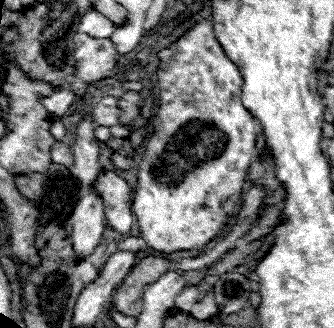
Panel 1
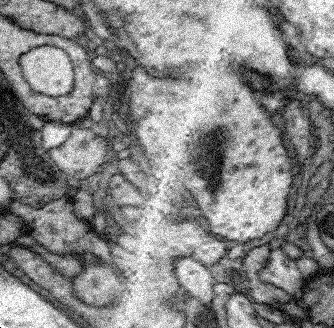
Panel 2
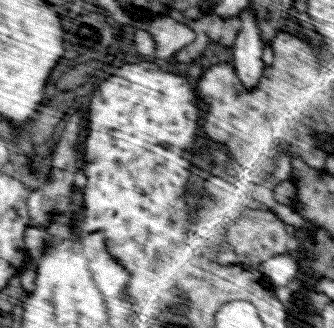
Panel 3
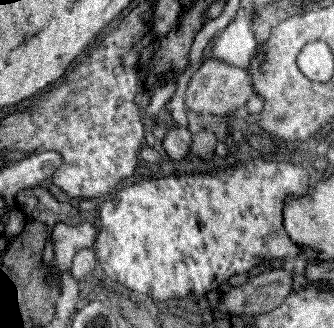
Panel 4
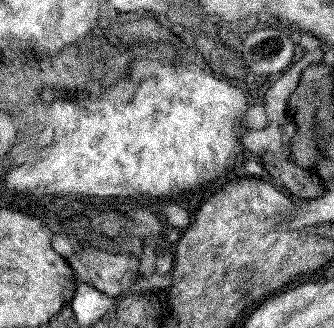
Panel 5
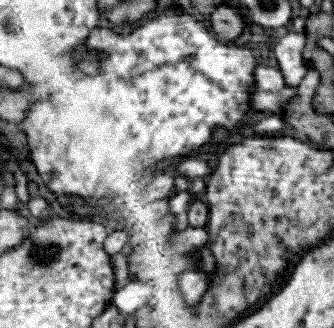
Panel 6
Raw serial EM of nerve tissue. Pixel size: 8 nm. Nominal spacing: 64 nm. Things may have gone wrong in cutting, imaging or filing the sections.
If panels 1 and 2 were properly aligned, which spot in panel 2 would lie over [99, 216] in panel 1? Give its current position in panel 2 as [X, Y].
[190, 259]

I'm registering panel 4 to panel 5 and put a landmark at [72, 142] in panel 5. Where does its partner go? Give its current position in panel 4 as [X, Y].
[267, 228]

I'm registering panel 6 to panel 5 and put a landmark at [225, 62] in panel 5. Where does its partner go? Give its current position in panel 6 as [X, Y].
[226, 23]

